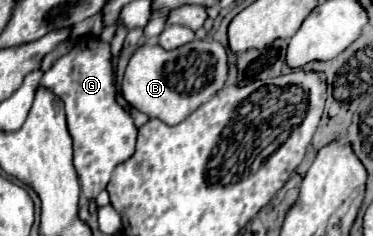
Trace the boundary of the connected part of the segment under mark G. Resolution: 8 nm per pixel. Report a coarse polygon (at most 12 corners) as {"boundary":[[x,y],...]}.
{"boundary":[[83,38],[41,78],[67,112],[81,194],[135,152],[109,44]]}

